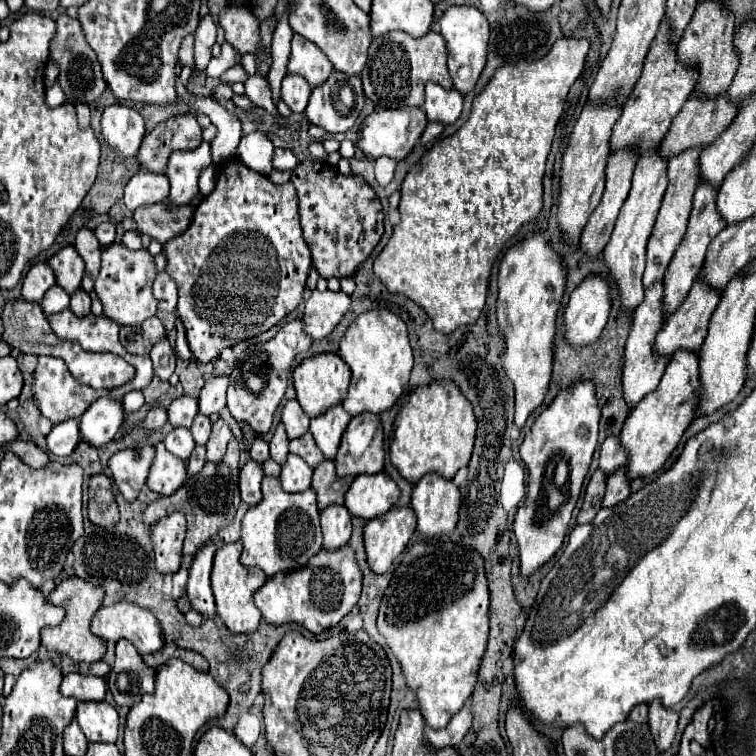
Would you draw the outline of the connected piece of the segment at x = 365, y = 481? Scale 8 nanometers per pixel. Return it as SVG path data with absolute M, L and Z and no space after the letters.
M362 475L356 477L350 489L346 491L346 509L364 521L380 517L392 509L400 495L398 485L386 475Z

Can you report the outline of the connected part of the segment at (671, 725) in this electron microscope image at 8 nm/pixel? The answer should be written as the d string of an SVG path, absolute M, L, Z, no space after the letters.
M654 701L654 705L650 705L648 725L650 725L650 733L654 737L658 751L660 753L668 751L672 747L672 741L676 735L678 713L674 709L662 709L662 705L658 705L658 701Z

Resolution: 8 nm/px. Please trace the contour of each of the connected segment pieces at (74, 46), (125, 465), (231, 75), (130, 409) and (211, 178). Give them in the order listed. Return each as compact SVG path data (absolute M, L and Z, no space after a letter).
M62 13L56 19L56 35L50 43L50 61L58 65L58 71L60 71L58 83L66 95L66 103L90 105L92 101L100 99L102 93L106 91L106 81L102 77L96 53L90 49L90 45L86 45L86 39L82 37L78 19L68 17L66 13Z
M138 445L134 449L118 451L110 457L108 469L126 501L134 501L146 483L150 463L154 459L154 445Z
M234 65L234 67L230 67L226 73L222 73L222 83L232 83L232 81L246 81L250 77L250 73L242 67L242 65Z
M142 391L126 393L126 395L122 397L122 407L124 407L124 413L126 413L126 415L138 411L142 405L144 405L144 395L142 395Z
M210 165L210 167L204 169L202 175L200 175L200 191L202 191L202 195L212 193L214 185L216 185L216 167Z

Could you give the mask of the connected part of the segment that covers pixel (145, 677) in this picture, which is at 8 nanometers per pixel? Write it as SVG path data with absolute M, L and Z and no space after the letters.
M126 639L116 643L116 661L108 673L108 687L116 705L132 707L144 693L154 693L154 669L144 665L134 645Z

